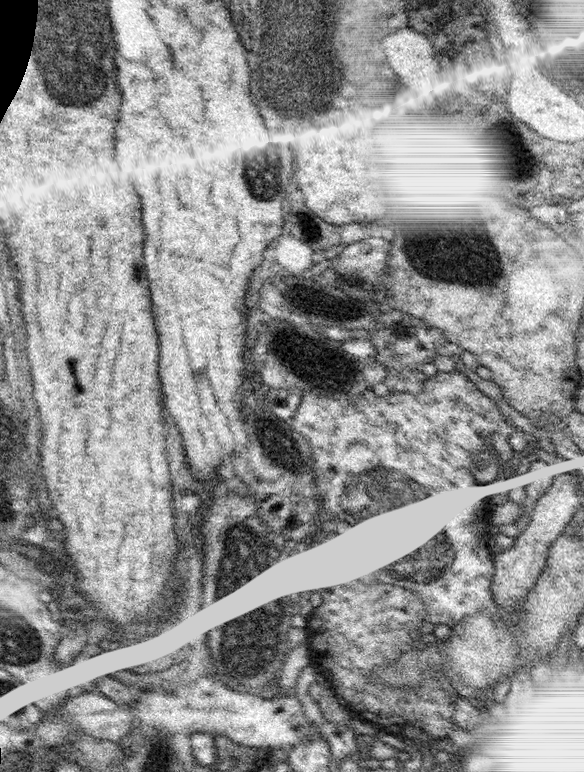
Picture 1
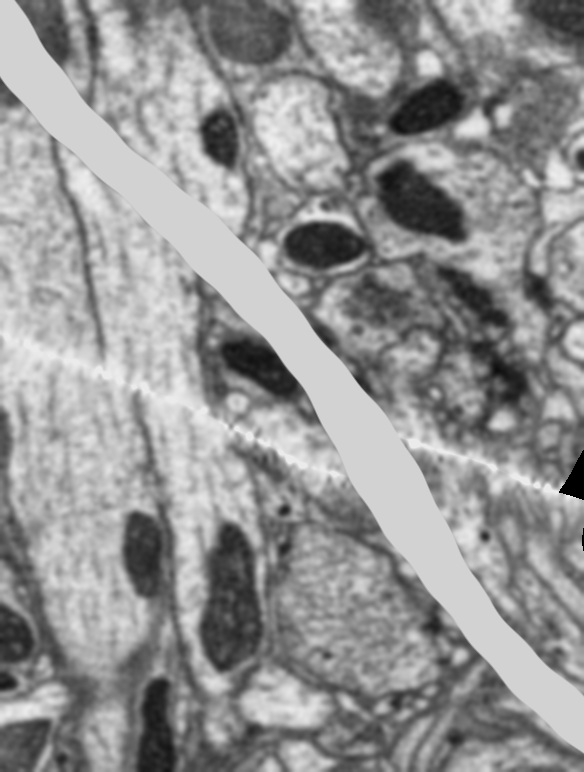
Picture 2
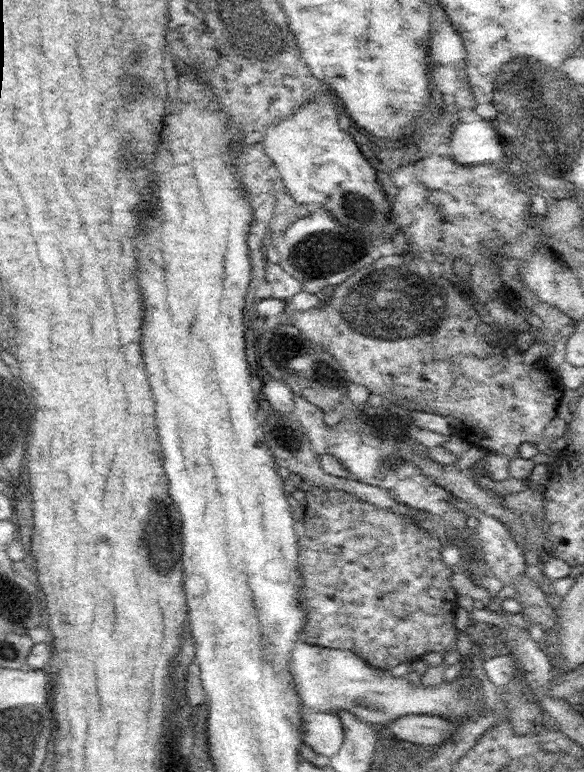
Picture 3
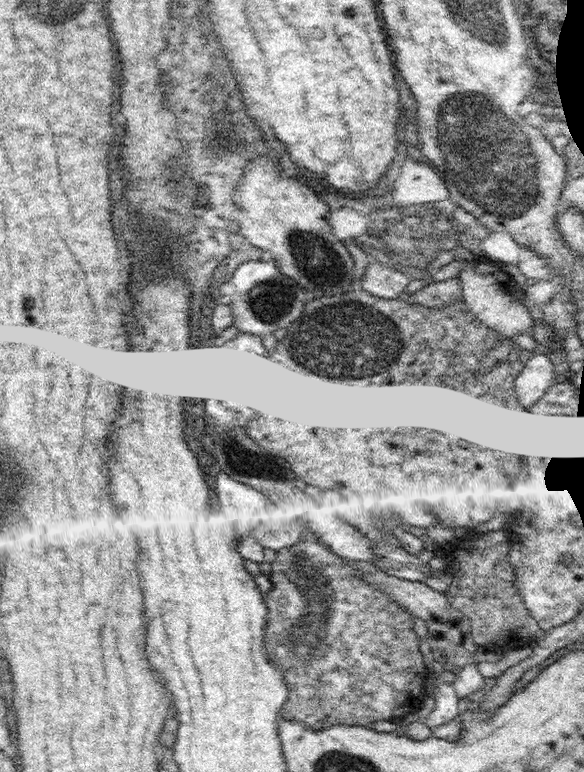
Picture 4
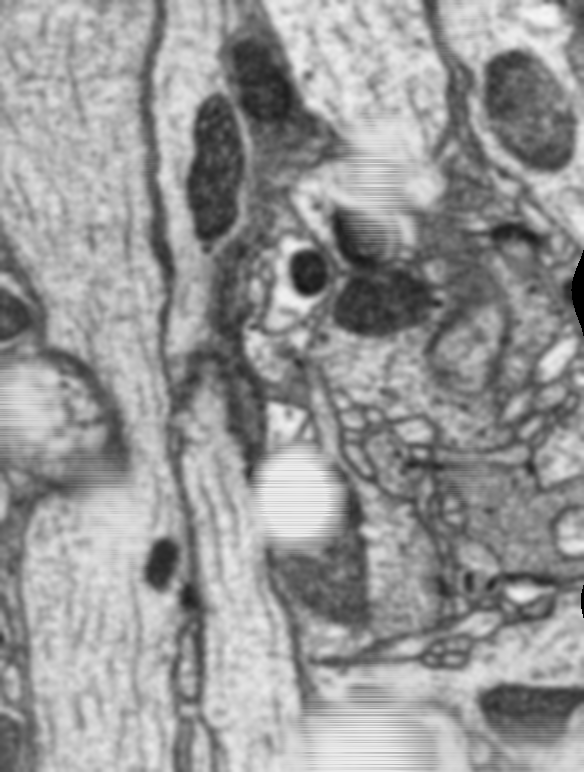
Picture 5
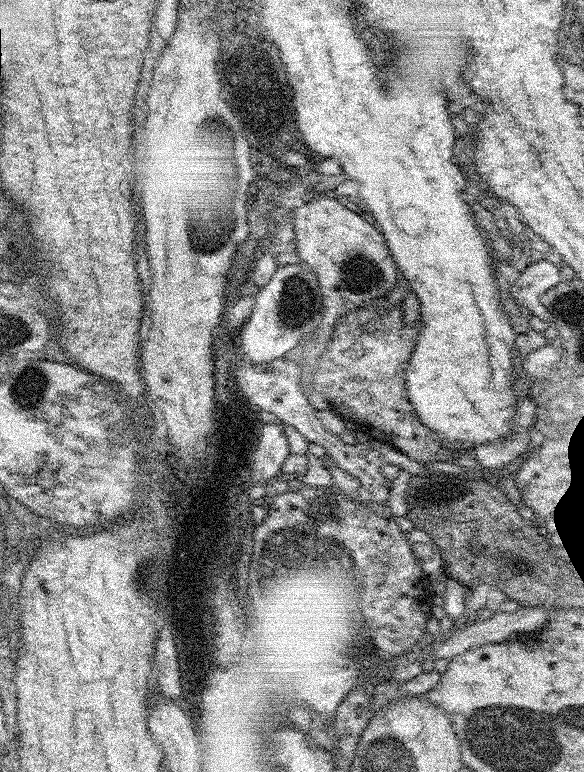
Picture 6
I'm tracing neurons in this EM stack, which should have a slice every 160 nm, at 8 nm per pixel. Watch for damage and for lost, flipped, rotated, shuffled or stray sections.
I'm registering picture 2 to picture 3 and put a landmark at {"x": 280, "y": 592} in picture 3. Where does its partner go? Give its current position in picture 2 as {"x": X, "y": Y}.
{"x": 257, "y": 621}

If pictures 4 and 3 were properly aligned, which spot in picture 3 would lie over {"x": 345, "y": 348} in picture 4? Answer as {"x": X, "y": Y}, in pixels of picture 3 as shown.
{"x": 388, "y": 309}

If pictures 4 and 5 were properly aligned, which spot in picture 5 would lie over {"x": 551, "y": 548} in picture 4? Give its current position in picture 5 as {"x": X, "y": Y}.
{"x": 578, "y": 479}

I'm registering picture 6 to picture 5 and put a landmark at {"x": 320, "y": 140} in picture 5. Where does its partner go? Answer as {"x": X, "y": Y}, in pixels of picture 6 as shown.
{"x": 320, "y": 158}

